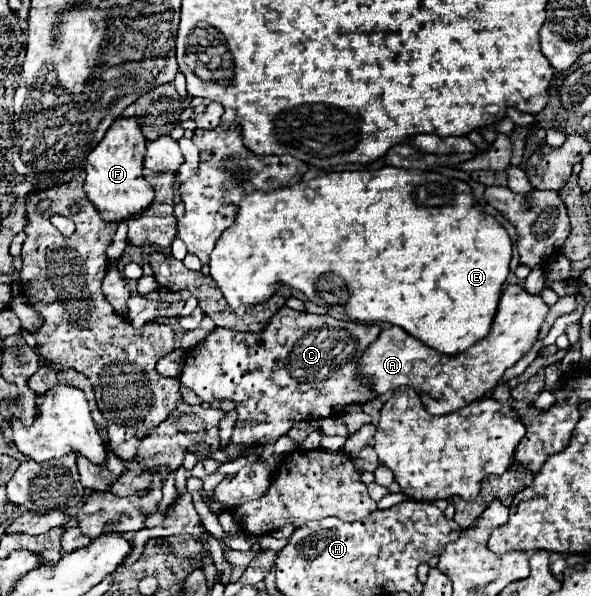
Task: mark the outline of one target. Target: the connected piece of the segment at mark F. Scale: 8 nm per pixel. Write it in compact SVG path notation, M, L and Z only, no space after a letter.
M117 119L115 125L107 131L103 141L89 153L85 165L85 193L87 199L101 213L105 223L121 223L135 215L141 215L155 199L153 187L143 177L143 157L145 157L145 137L141 135L141 127L131 119Z

